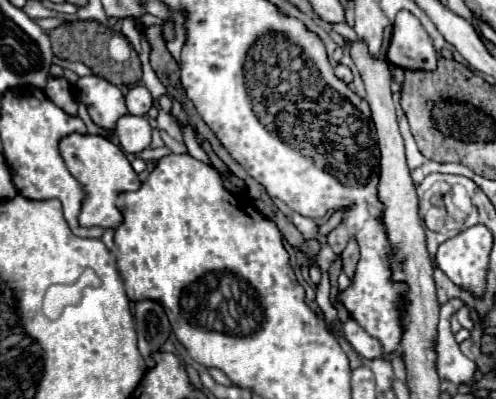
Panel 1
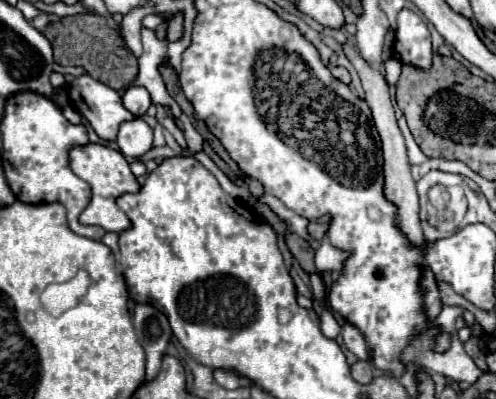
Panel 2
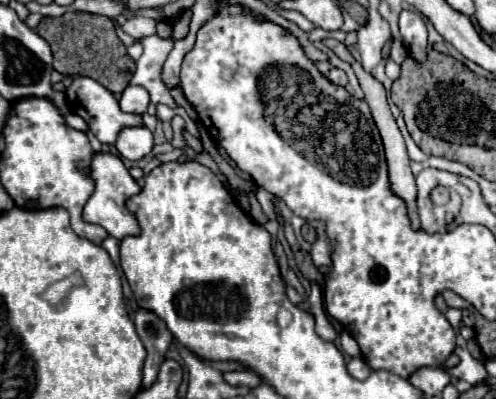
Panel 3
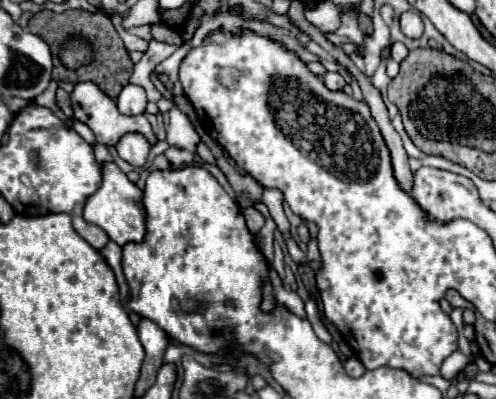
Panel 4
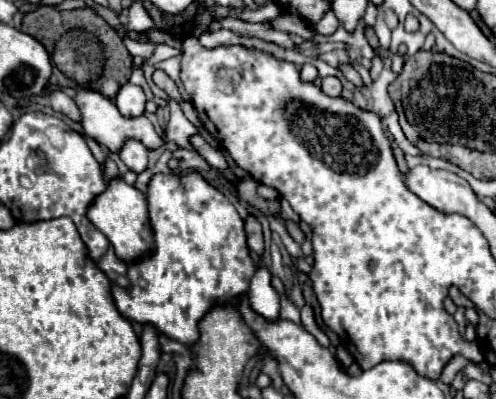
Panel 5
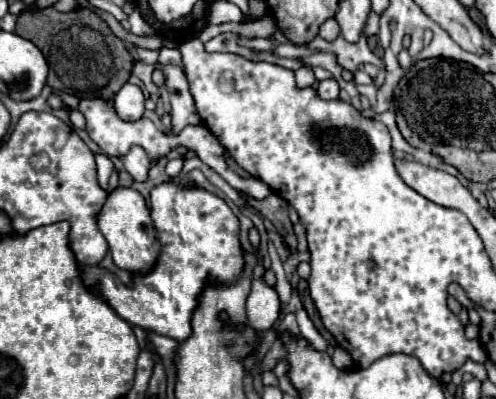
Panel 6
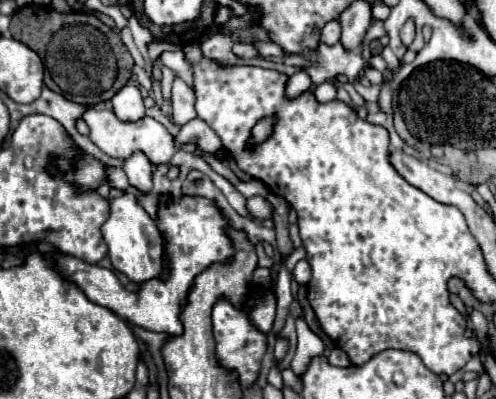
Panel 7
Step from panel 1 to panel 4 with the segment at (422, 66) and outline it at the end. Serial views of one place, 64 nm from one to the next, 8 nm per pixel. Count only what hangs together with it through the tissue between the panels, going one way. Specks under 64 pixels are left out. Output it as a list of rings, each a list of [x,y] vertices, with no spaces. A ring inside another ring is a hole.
[[[410,10],[410,12],[404,12],[400,16],[400,28],[402,32],[408,36],[408,38],[418,38],[422,36],[422,30],[424,30],[424,24],[420,20],[420,14]]]

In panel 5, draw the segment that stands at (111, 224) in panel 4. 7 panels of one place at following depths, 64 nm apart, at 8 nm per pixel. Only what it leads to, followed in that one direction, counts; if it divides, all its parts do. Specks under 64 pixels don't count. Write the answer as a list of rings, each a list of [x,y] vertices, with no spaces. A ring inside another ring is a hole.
[[[122,178],[112,180],[108,188],[104,190],[104,194],[96,198],[96,202],[88,210],[88,218],[110,240],[118,260],[126,264],[132,264],[144,258],[154,248],[154,236],[152,236],[152,226],[148,218],[146,196],[134,186],[128,186]]]

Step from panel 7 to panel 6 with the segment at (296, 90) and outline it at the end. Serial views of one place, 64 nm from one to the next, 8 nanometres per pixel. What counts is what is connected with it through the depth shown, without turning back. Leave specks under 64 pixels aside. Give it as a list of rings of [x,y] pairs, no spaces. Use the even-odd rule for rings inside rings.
[[[302,66],[300,70],[296,70],[296,88],[308,88],[314,82],[316,82],[316,78],[308,66]]]

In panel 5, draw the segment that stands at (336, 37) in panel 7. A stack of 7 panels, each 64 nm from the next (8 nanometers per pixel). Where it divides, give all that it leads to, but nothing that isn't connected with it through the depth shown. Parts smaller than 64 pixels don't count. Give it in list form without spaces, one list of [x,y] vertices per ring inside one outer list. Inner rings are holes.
[[[328,12],[328,14],[316,24],[316,32],[322,34],[322,36],[330,36],[330,34],[334,34],[334,32],[338,30],[338,26],[340,26],[340,22],[336,20],[334,12]]]

